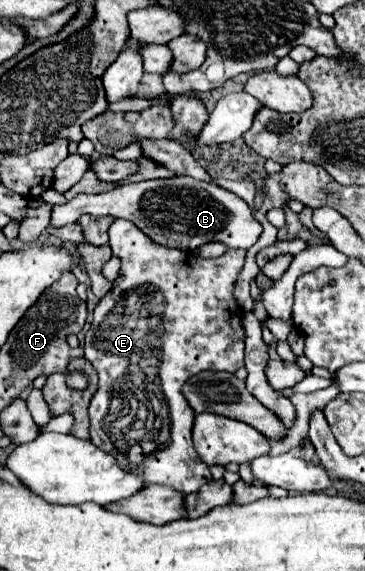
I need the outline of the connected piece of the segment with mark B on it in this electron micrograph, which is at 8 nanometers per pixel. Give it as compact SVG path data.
M189 176L123 184L101 194L79 194L61 206L53 206L49 224L61 228L65 224L73 224L83 214L129 220L157 244L185 252L195 250L207 242L223 242L229 248L247 250L257 242L263 230L261 224L253 218L253 212L245 200L213 182L201 182Z

